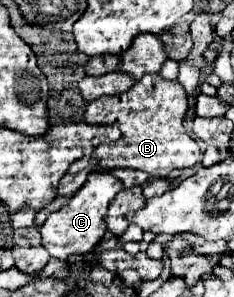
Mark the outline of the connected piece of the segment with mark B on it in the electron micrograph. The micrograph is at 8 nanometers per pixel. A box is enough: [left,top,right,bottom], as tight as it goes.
[69,74,199,178]

